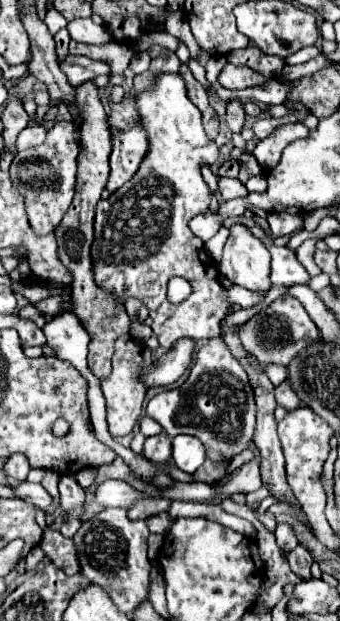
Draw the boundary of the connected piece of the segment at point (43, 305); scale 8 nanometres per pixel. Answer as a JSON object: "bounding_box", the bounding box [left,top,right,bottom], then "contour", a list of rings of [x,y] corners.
{"bounding_box":[36,286,70,316],"contour":[[[64,286],[64,288],[66,288],[66,294],[46,298],[46,300],[42,300],[40,304],[36,304],[36,308],[38,308],[42,314],[46,314],[46,316],[58,316],[58,314],[62,314],[64,310],[60,308],[60,304],[62,304],[64,300],[70,300],[70,288],[68,288],[68,286]]]}

